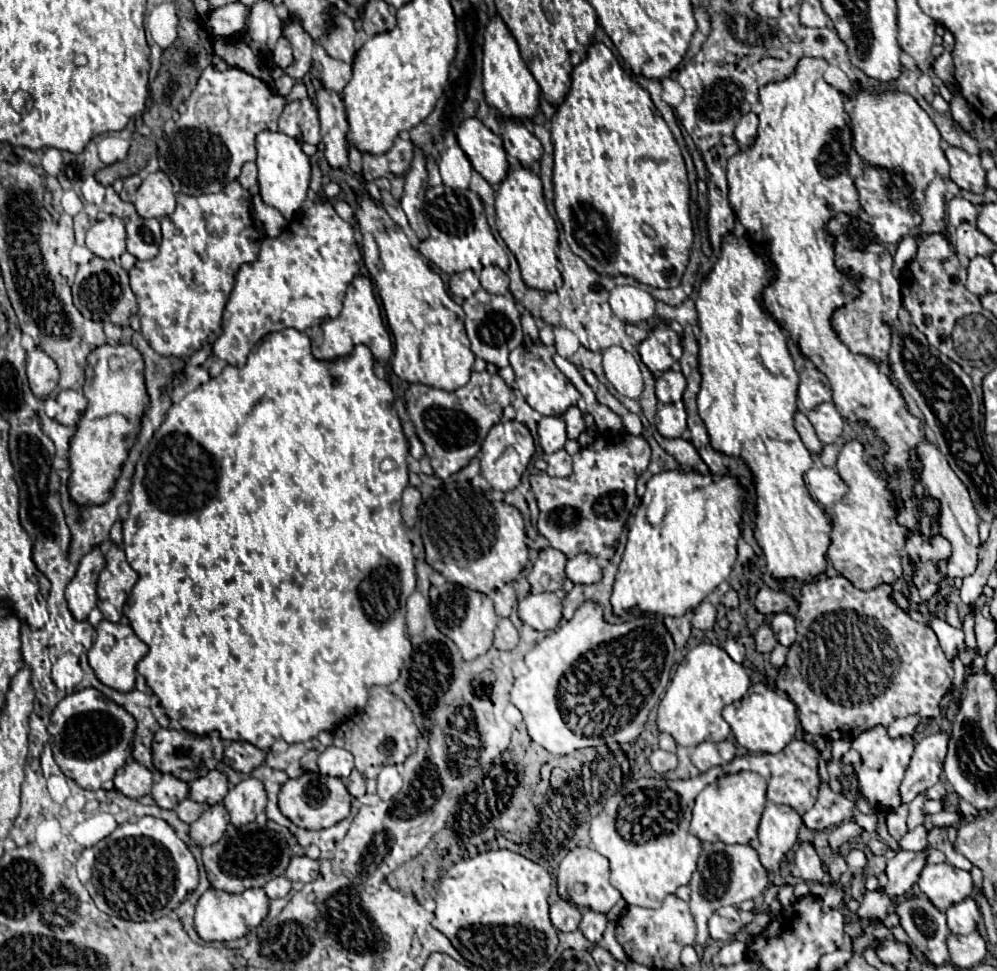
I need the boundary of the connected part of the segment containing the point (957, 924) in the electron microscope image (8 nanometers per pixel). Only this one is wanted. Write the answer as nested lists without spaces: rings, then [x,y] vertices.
[[[965,898],[959,904],[953,904],[947,910],[947,926],[953,934],[967,936],[977,928],[977,922],[981,920],[981,912],[973,898]]]

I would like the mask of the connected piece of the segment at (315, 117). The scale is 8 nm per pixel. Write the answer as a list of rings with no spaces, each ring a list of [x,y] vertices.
[[[311,98],[295,100],[285,106],[279,118],[279,132],[309,144],[319,144],[319,114],[315,110],[315,102]]]

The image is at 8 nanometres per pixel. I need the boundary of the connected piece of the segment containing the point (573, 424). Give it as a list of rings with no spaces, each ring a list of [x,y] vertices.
[[[571,406],[565,414],[563,414],[563,422],[567,424],[567,438],[577,440],[581,432],[585,432],[585,418],[583,412],[577,406]]]

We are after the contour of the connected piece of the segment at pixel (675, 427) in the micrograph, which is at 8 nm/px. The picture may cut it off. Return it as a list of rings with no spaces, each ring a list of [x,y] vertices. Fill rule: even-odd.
[[[663,404],[657,410],[655,422],[657,422],[657,430],[663,438],[679,438],[687,428],[685,408],[675,406],[675,404]]]

